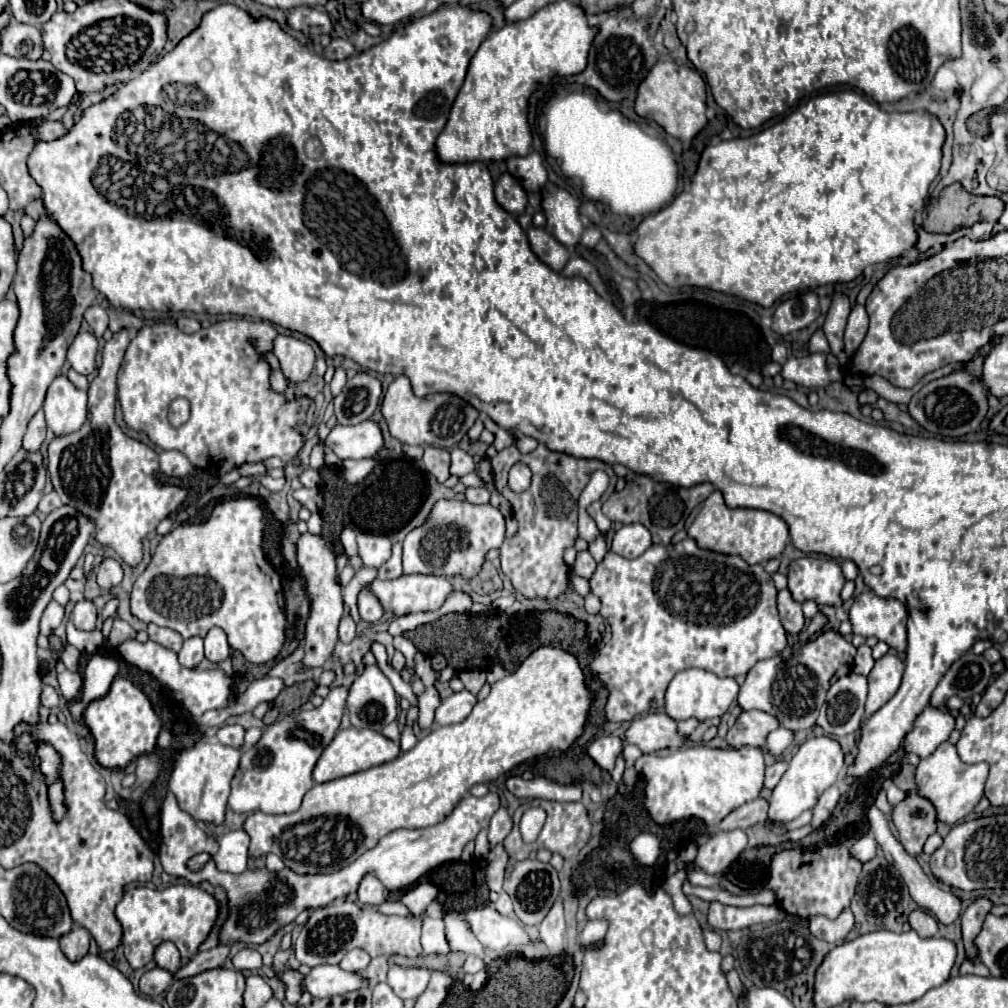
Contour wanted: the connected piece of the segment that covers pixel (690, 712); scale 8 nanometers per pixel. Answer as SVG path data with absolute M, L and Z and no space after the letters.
M690 668L678 672L666 690L666 714L676 722L696 718L706 720L714 716L722 716L730 710L732 702L738 696L738 682L734 678L720 678L714 672L704 672L700 668Z

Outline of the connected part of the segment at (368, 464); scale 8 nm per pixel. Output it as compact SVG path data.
M364 458L364 460L346 460L342 466L344 478L366 478L374 468L374 460L372 458Z

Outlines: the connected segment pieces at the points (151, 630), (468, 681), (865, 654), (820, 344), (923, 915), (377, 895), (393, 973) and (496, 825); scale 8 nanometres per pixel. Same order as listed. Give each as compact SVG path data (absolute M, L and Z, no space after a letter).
M148 624L148 634L150 634L150 640L172 650L172 652L178 652L182 648L182 636L170 628L160 628L156 624Z
M468 670L468 672L460 672L460 678L462 678L466 690L478 694L486 682L486 672L484 670Z
M862 644L862 646L858 648L856 658L854 658L854 672L868 676L868 672L872 670L872 666L874 666L872 648L870 648L870 646L866 646L866 644Z
M818 328L818 330L810 336L810 340L808 340L808 352L826 352L826 354L830 352L828 340L826 340L822 328Z
M914 910L908 918L910 926L922 936L922 938L932 938L938 934L938 922L932 914L924 912L924 910Z
M364 876L358 886L358 898L364 904L378 906L380 902L384 902L384 886L380 884L380 880L376 880L376 876Z
M390 966L388 970L388 984L402 1000L418 998L428 986L428 980L430 980L430 970L426 968Z
M500 808L492 820L490 820L490 830L488 830L488 840L490 844L498 844L498 842L504 842L504 838L508 836L508 832L512 830L512 818L510 814L506 812L506 808Z

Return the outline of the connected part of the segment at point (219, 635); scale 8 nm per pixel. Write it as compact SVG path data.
M212 628L204 638L204 652L210 662L222 662L230 656L230 644L220 628Z

